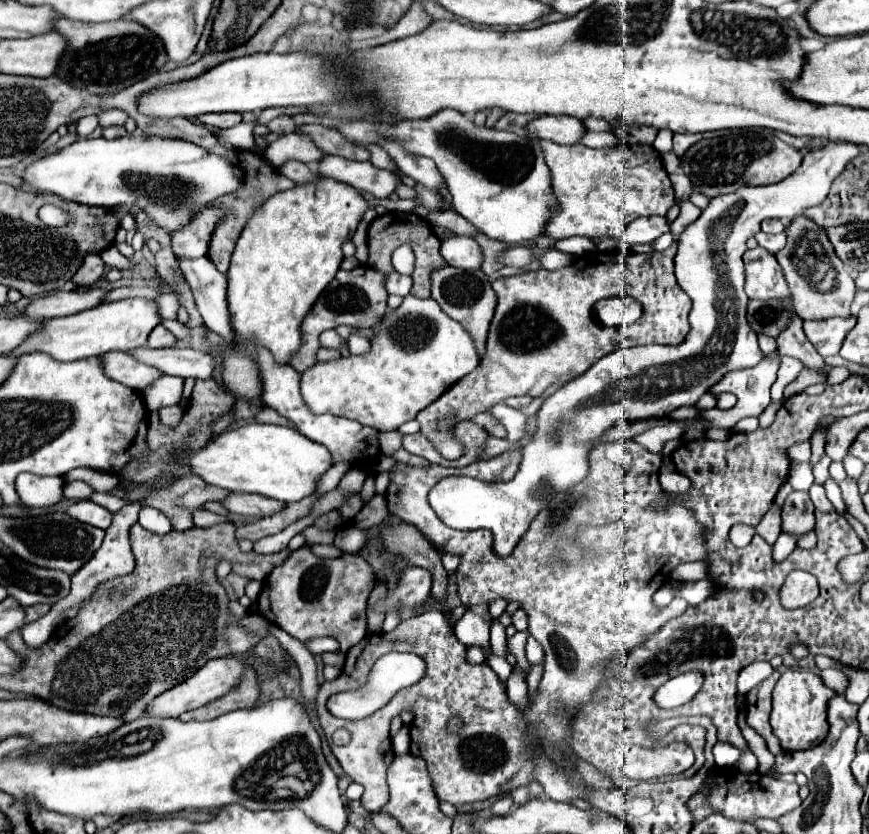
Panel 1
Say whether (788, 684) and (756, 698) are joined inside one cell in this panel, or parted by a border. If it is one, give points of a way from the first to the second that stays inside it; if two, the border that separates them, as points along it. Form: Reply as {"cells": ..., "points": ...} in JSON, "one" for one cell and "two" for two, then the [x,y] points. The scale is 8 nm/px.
{"cells":"two","points":[[781,670],[781,677],[772,691],[772,710],[770,711],[769,722],[773,734],[780,742],[782,751]]}

